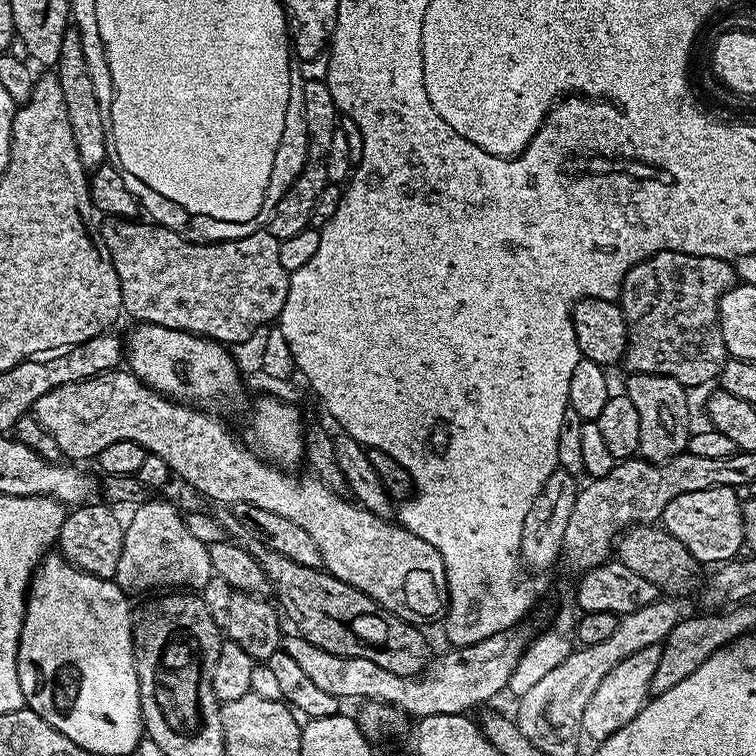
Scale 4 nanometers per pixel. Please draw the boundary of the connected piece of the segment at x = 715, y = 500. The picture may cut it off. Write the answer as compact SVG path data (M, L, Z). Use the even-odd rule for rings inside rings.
M718 486L710 490L694 490L694 494L678 494L666 506L662 527L678 539L701 565L719 566L741 555L744 548L742 500L737 489Z

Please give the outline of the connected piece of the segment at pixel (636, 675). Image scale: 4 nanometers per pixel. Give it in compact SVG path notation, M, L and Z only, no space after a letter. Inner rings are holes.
M658 644L646 646L626 658L622 658L606 674L606 678L602 678L602 682L594 690L594 694L590 694L590 702L586 702L586 710L582 710L580 730L587 739L589 736L592 742L599 742L610 738L610 734L622 730L622 726L626 726L626 722L630 722L630 718L634 718L644 709L650 699L650 678L654 676L654 670L658 668L660 649L661 645Z

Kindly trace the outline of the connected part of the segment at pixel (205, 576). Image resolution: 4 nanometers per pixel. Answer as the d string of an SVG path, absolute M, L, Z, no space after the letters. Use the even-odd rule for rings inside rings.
M149 498L133 512L136 513L124 524L124 545L122 546L122 558L118 558L116 585L128 594L144 592L147 588L156 588L152 590L202 590L214 574L208 545L198 542L198 538L192 537L190 530L186 530L186 522L181 509L176 509L174 505L167 504L164 500Z

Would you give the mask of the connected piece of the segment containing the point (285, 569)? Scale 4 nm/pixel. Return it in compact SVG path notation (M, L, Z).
M219 509L216 517L225 533L241 543L258 562L267 583L274 588L281 613L286 620L290 620L297 635L327 653L367 658L382 669L403 677L419 675L425 669L428 644L417 625L390 614L368 595L349 583L334 578L323 569L301 566L270 550L249 534L242 522L234 517L231 509Z

